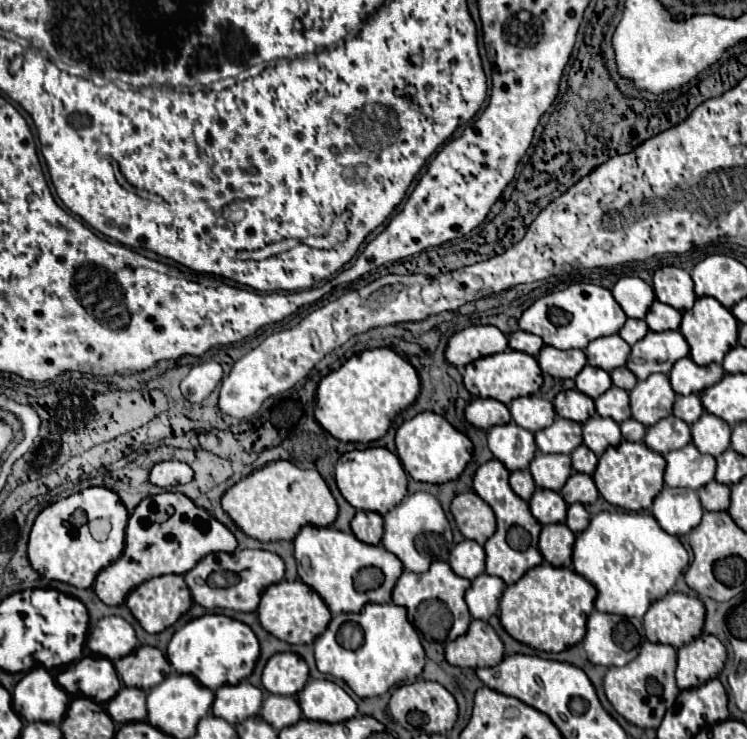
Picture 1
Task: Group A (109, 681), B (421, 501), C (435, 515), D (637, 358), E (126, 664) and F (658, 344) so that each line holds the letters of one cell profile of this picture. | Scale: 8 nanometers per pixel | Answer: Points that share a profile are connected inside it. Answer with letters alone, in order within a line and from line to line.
A
B C
D F
E

